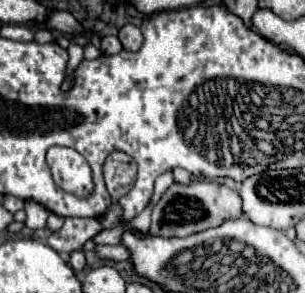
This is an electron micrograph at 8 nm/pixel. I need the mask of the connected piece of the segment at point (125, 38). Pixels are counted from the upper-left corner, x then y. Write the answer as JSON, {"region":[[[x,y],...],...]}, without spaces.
{"region":[[[125,25],[125,27],[119,31],[117,37],[119,37],[123,49],[127,49],[127,51],[139,51],[141,45],[143,45],[141,29],[135,27],[135,25]]]}

